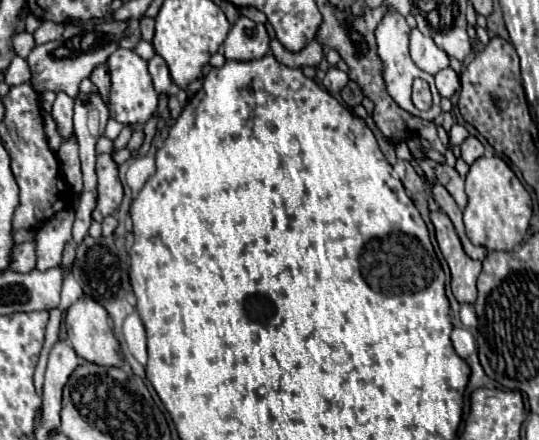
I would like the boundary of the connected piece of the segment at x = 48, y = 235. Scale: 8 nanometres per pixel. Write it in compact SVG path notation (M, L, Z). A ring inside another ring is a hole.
M66 209L48 219L34 235L36 241L36 269L46 271L62 263L64 243L70 241L74 223L74 211Z

